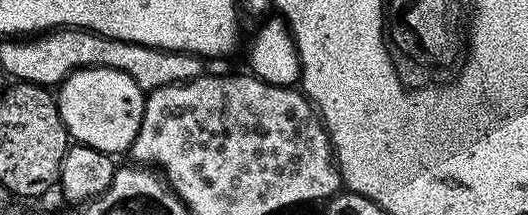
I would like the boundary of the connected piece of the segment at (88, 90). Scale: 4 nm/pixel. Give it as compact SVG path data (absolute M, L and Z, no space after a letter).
M85 67L73 71L57 88L56 98L66 134L75 144L107 153L129 152L140 129L146 95L128 73L107 67Z

